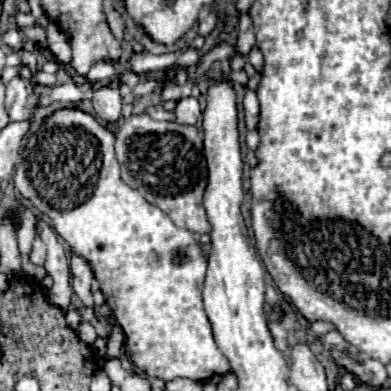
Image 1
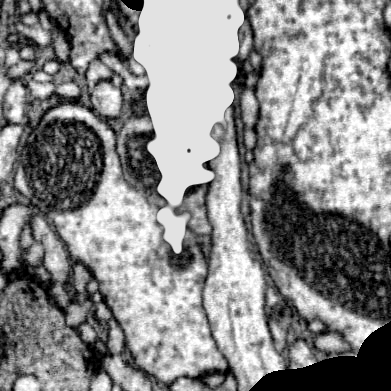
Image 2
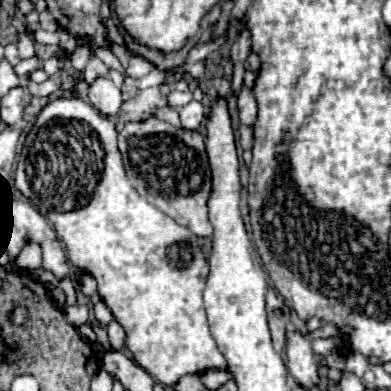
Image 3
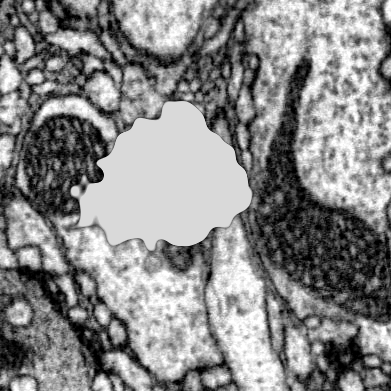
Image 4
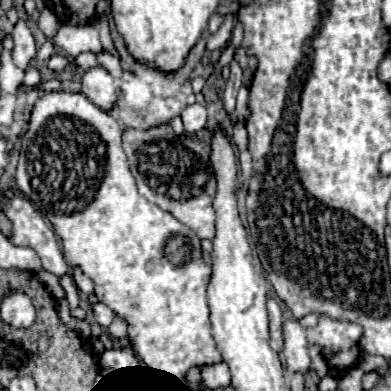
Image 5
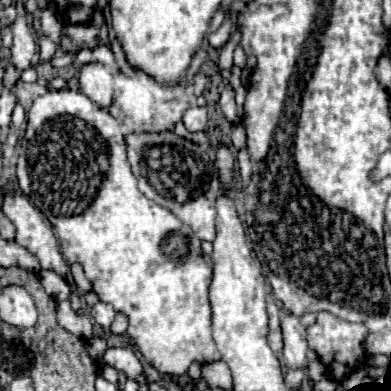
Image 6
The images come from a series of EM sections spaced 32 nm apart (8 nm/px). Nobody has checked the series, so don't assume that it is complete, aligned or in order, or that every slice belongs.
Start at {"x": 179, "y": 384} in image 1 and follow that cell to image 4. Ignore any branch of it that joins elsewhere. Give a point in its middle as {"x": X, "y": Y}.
{"x": 191, "y": 385}

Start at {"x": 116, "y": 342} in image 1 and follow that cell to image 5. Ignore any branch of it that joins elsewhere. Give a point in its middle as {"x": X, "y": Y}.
{"x": 118, "y": 329}

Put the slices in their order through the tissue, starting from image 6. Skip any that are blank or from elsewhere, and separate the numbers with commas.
6, 5, 4, 3, 2, 1

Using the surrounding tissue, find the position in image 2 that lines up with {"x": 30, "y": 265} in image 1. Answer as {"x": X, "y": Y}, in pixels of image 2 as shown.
{"x": 30, "y": 265}

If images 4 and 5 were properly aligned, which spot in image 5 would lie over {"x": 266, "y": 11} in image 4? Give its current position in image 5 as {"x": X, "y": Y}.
{"x": 266, "y": 11}

